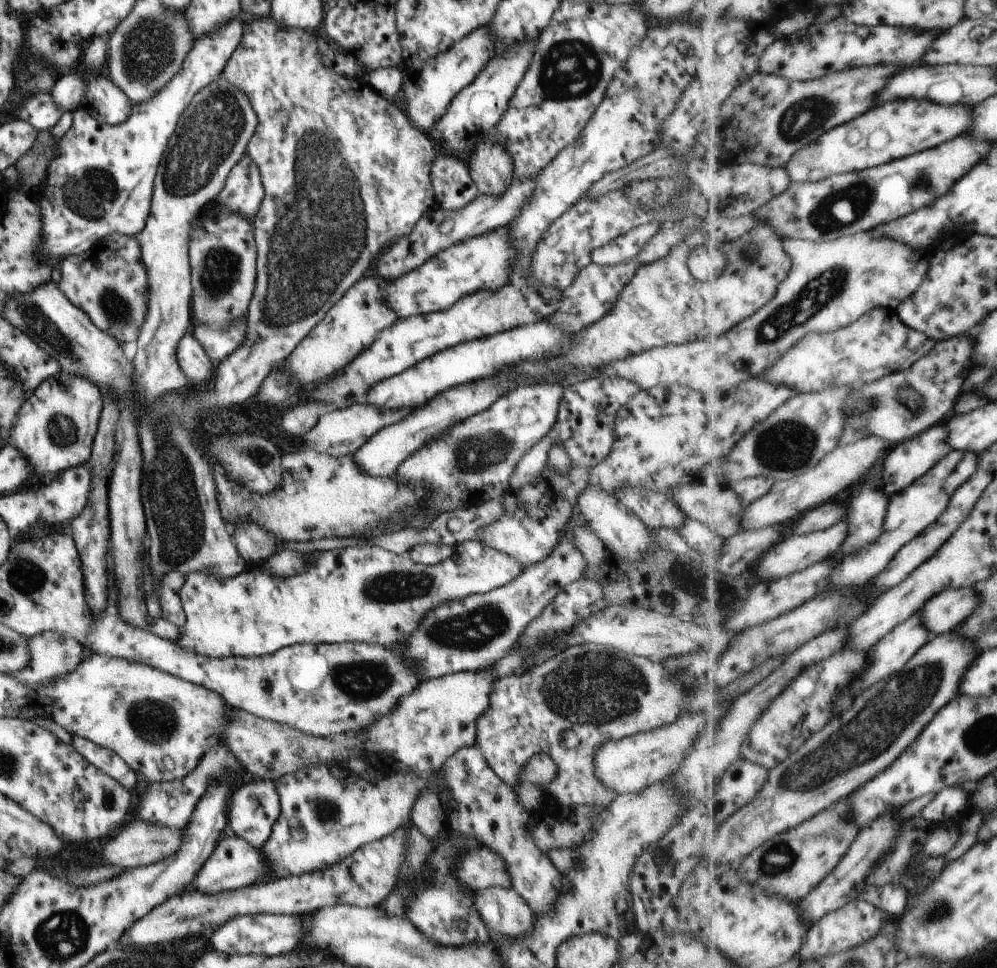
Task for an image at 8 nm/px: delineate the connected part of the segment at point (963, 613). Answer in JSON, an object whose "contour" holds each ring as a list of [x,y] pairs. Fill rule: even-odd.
{"contour":[[[978,586],[945,589],[934,596],[919,613],[924,616],[926,627],[935,635],[951,632],[961,626],[980,605]]]}

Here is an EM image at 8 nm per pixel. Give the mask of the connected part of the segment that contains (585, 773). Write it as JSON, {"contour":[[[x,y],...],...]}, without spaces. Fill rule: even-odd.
{"contour":[[[575,645],[564,648],[555,656],[535,665],[527,673],[509,675],[494,682],[488,707],[475,721],[476,742],[487,764],[508,785],[518,783],[520,768],[534,754],[545,753],[556,766],[556,777],[543,786],[547,797],[565,808],[573,805],[606,807],[618,794],[607,788],[594,773],[592,763],[599,747],[607,741],[616,741],[640,732],[647,732],[672,723],[684,710],[688,692],[681,681],[665,672],[660,661],[638,657],[608,646]],[[571,728],[579,736],[579,744],[573,750],[561,750],[559,736]]]}

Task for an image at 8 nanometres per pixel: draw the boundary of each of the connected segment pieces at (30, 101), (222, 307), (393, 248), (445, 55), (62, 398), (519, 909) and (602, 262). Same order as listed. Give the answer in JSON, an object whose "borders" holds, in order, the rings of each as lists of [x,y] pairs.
{"borders":[[[[37,93],[23,98],[21,104],[16,108],[18,109],[16,118],[25,120],[37,132],[48,131],[63,114],[52,98],[45,93]]],[[[225,207],[221,208],[215,218],[203,219],[199,217],[199,222],[200,223],[194,229],[190,229],[190,234],[188,235],[188,263],[190,268],[190,316],[193,324],[198,323],[199,325],[206,325],[207,327],[215,329],[216,331],[224,331],[232,323],[236,323],[237,321],[241,321],[242,319],[246,318],[248,302],[250,301],[256,279],[256,248],[253,234],[254,226],[247,217],[242,217],[237,213],[230,213],[229,211],[226,211]]],[[[513,177],[503,194],[488,195],[479,192],[471,202],[457,210],[446,211],[437,207],[428,210],[427,214],[423,214],[421,218],[417,219],[415,226],[407,235],[398,237],[379,254],[383,258],[379,258],[377,266],[373,264],[370,273],[388,278],[388,280],[396,279],[417,268],[426,258],[431,258],[431,255],[460,240],[507,225],[512,218],[518,215],[525,201],[531,196],[533,189],[533,178],[521,180]]],[[[481,25],[475,28],[475,30],[469,31],[467,36],[455,41],[448,49],[438,52],[435,56],[428,58],[428,60],[424,60],[418,69],[403,69],[399,96],[405,96],[405,102],[407,102],[407,108],[405,108],[407,112],[405,114],[411,121],[411,124],[423,132],[431,130],[434,124],[445,114],[451,99],[477,76],[477,73],[485,66],[485,63],[495,52],[496,44],[490,33],[490,28],[487,25]]],[[[60,370],[38,384],[37,388],[27,395],[3,443],[12,444],[27,459],[32,468],[31,475],[57,474],[57,472],[88,462],[101,409],[100,390],[90,378]]],[[[512,888],[475,891],[473,900],[486,928],[513,939],[523,938],[533,928],[535,914]]],[[[651,221],[631,228],[607,244],[594,248],[590,262],[599,266],[613,266],[633,258],[661,225],[661,222]]]]}

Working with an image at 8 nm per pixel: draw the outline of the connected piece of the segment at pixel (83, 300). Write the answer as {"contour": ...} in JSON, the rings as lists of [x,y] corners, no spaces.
{"contour":[[[110,234],[85,253],[65,257],[57,266],[59,290],[89,317],[93,326],[122,344],[136,339],[146,313],[148,291],[138,242],[132,236]]]}

